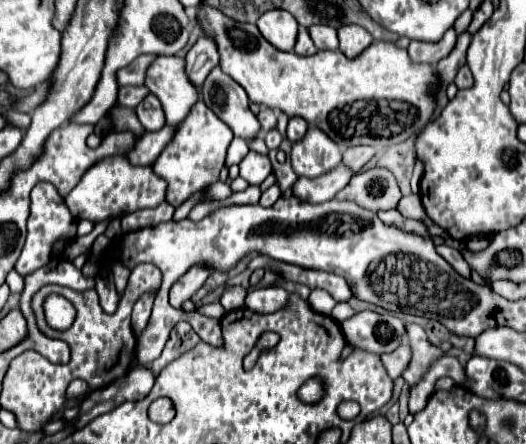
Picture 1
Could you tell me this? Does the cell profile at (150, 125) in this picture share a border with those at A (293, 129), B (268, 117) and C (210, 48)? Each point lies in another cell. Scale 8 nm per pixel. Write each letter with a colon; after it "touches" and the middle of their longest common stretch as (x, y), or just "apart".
A: apart
B: apart
C: apart

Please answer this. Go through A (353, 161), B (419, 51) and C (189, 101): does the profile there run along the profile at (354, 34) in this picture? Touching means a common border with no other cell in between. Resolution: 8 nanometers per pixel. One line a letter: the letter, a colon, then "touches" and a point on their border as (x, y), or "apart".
A: apart
B: apart
C: apart

